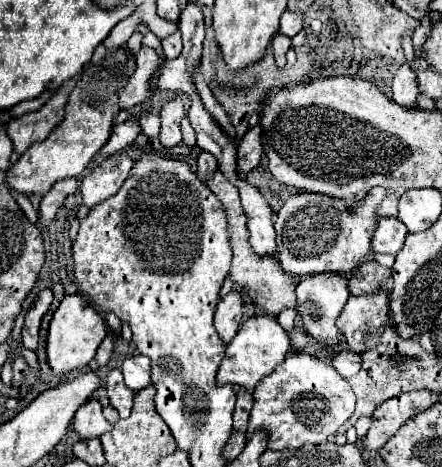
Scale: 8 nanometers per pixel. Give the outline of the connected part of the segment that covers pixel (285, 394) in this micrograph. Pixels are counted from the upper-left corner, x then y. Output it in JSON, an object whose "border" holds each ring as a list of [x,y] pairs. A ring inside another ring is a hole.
{"border":[[[290,354],[256,386],[246,436],[250,438],[256,428],[268,430],[268,450],[298,450],[306,442],[320,444],[334,436],[338,428],[352,416],[354,404],[356,396],[350,384],[330,364],[312,354]]]}

